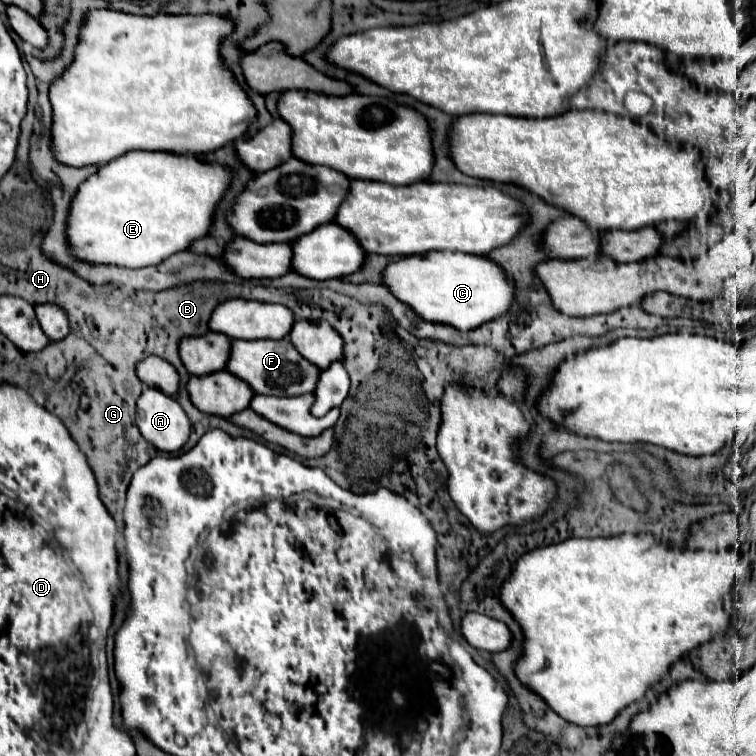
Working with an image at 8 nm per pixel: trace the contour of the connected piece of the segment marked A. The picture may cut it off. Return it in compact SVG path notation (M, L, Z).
M146 387L138 399L136 425L160 451L178 451L190 437L190 419L180 403L154 387Z

